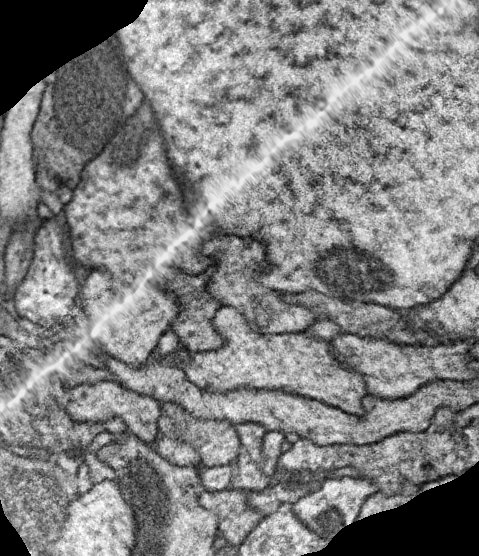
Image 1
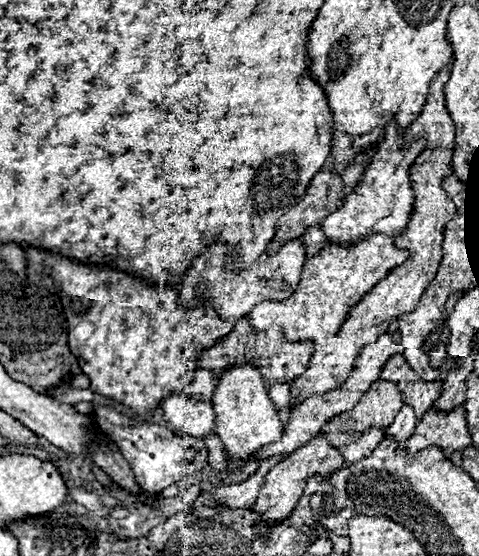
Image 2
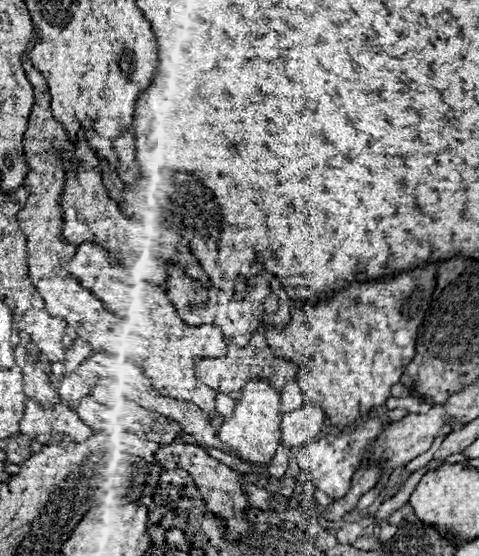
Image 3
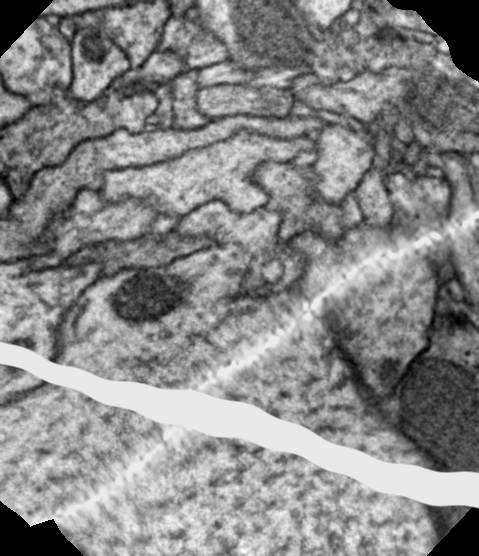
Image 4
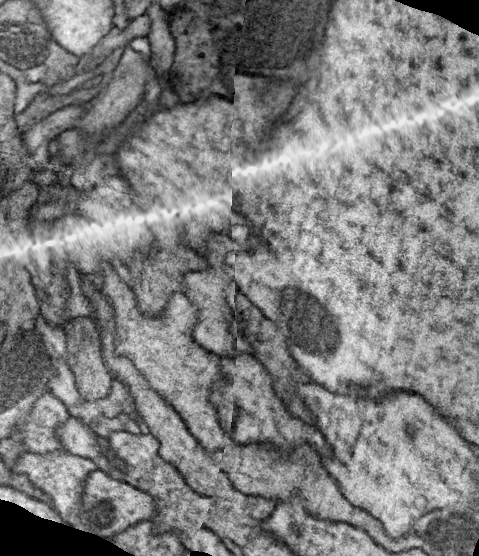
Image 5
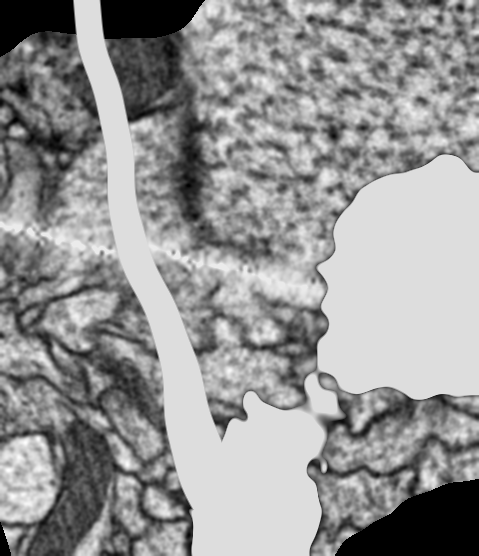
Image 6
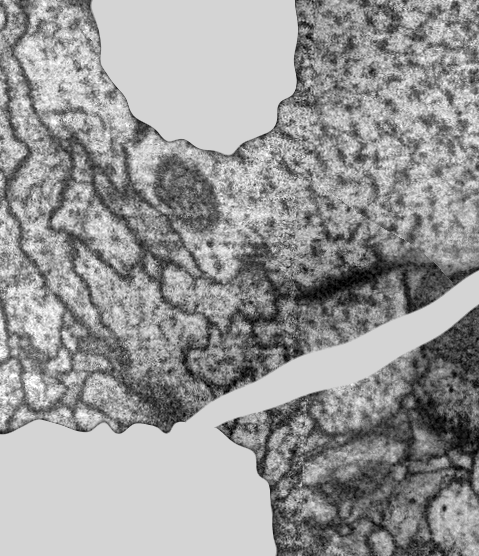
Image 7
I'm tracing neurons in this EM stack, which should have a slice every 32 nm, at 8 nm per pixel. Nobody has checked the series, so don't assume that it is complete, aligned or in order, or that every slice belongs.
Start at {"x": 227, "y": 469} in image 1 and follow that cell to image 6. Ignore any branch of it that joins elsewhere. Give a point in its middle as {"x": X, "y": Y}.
{"x": 123, "y": 457}

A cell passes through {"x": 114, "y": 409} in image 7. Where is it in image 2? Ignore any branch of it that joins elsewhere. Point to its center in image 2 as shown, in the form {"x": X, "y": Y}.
{"x": 378, "y": 407}

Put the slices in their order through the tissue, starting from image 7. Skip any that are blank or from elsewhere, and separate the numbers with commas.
7, 6, 5, 4, 3, 2, 1

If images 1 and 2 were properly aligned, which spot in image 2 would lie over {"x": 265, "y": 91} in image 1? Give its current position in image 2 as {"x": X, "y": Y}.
{"x": 89, "y": 146}

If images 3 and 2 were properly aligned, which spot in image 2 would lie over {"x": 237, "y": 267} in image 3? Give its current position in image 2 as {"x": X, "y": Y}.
{"x": 234, "y": 249}

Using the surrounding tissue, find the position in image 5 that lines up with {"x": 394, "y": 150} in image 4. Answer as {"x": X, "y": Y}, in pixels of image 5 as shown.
{"x": 51, "y": 197}

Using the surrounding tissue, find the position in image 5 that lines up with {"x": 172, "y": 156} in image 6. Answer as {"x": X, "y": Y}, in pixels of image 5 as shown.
{"x": 243, "y": 129}

